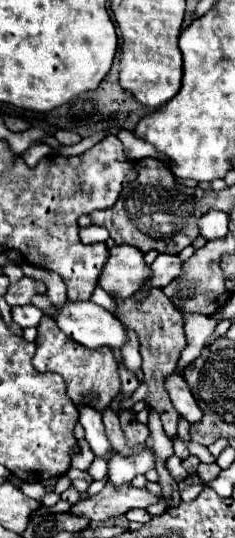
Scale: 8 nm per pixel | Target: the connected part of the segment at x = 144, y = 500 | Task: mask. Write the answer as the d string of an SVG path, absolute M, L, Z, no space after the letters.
M107 484L99 494L77 502L71 508L73 516L87 516L93 522L115 518L127 514L133 508L149 508L157 504L159 496L151 494L147 488L135 486L113 486Z

